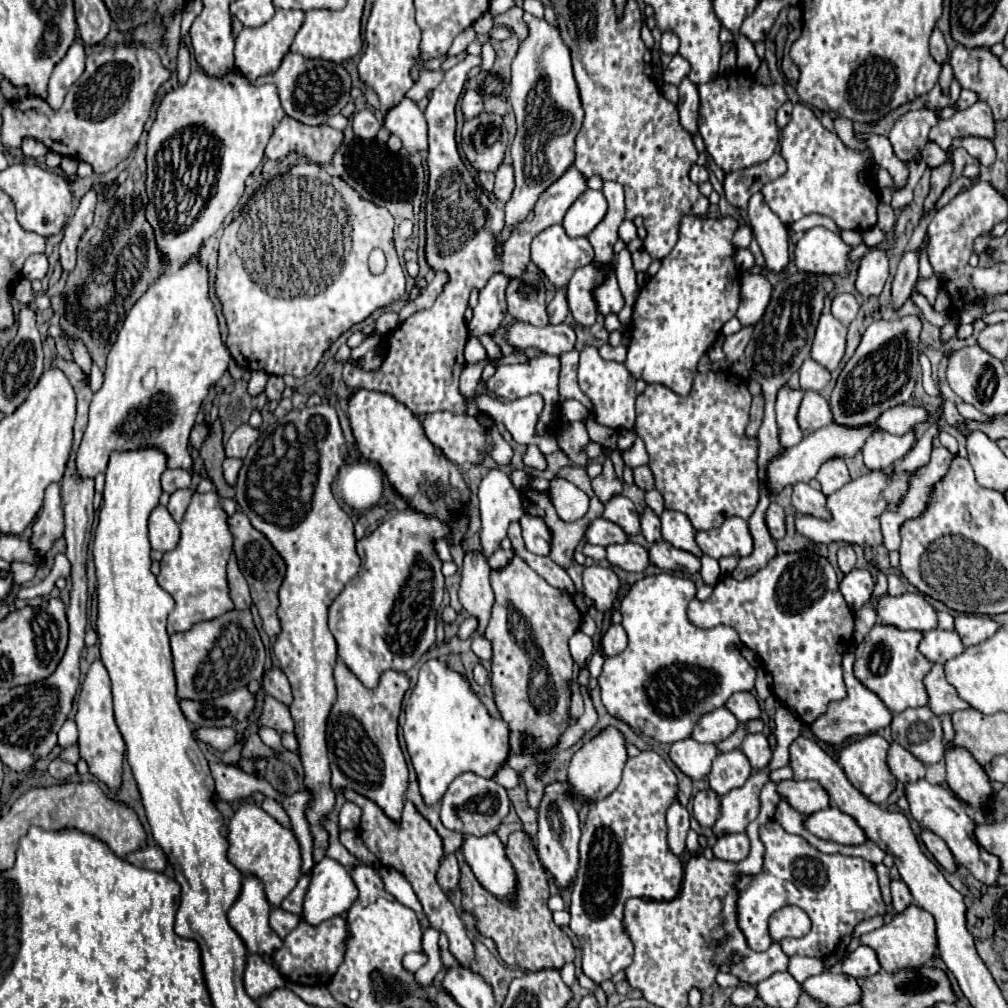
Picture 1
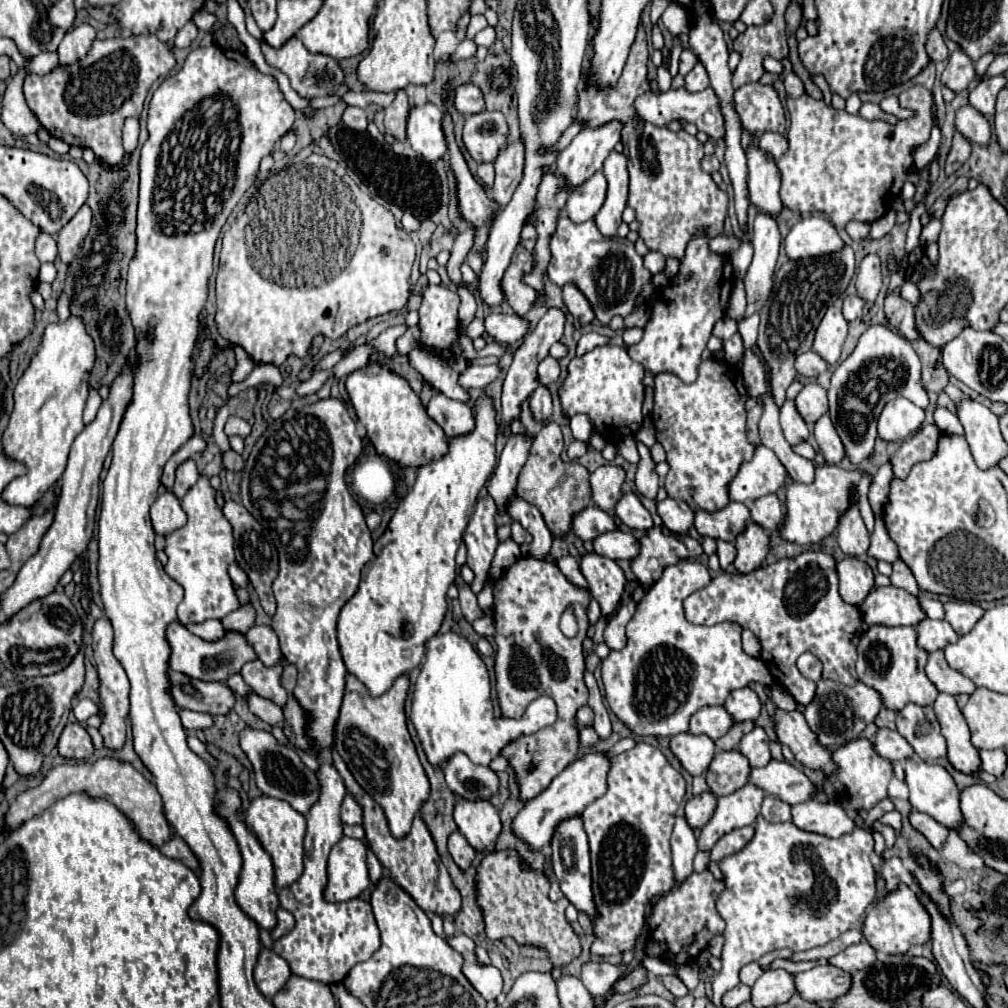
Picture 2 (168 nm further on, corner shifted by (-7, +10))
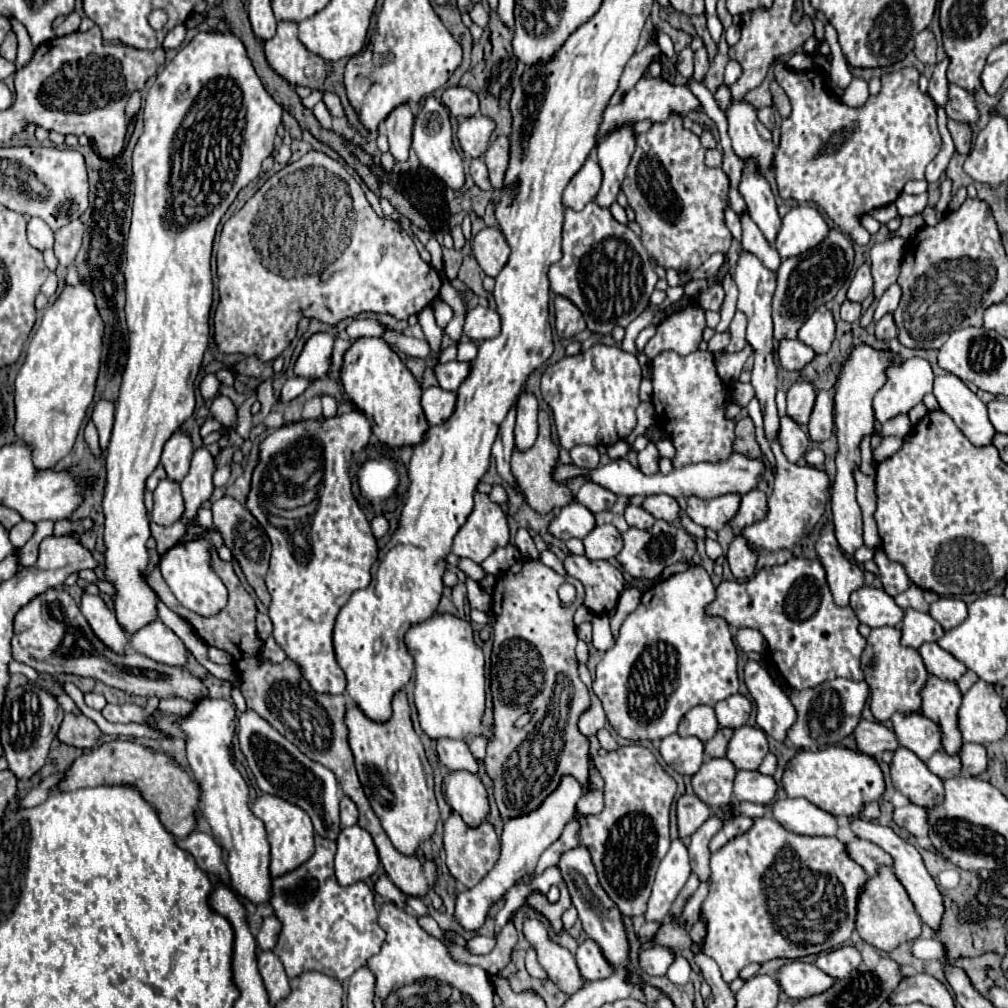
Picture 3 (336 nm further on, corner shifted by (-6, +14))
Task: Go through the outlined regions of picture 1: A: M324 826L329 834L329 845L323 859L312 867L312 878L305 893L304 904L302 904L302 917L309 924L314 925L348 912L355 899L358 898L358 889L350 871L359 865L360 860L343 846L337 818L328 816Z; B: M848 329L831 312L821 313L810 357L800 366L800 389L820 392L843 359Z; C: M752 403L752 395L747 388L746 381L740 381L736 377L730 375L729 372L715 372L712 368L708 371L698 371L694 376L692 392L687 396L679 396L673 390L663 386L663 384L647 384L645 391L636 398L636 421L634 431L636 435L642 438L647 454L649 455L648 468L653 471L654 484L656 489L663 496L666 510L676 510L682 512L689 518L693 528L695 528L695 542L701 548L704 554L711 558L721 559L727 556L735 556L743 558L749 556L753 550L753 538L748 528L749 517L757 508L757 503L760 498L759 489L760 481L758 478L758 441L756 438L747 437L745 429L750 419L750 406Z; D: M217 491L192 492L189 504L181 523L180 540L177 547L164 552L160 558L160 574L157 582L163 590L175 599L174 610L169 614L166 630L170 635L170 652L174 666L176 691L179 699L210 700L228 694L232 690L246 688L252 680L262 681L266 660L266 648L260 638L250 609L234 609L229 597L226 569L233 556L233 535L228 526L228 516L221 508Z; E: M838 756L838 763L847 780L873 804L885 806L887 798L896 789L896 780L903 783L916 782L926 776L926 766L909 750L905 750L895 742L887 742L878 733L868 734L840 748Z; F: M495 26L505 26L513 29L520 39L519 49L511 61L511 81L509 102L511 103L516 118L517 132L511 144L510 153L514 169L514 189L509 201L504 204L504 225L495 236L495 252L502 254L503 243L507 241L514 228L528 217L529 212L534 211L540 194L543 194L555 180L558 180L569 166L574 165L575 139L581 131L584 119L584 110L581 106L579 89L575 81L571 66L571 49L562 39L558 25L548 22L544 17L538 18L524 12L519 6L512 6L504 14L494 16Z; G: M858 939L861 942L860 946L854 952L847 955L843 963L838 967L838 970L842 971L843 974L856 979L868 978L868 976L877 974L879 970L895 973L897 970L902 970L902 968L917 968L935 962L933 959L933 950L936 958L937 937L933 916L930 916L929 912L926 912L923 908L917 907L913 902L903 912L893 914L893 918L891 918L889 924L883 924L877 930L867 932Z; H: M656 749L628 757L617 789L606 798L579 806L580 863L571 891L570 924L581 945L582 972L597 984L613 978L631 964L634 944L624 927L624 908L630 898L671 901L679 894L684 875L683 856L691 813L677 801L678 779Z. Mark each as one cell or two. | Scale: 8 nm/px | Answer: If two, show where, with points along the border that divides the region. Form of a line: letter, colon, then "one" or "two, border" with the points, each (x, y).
A: two, border (325, 855), (337, 859), (349, 871)
B: two, border (810, 357), (820, 364), (830, 373)
C: two, border (747, 521), (742, 517), (732, 515), (727, 517), (717, 527), (696, 531)
D: two, border (234, 609), (212, 619), (196, 623), (186, 631), (170, 635)
E: two, border (890, 743), (885, 759), (888, 770), (896, 779)
F: two, border (524, 12), (521, 16), (526, 26), (527, 35), (520, 41)
G: two, border (861, 944), (868, 945), (872, 949), (882, 969)
H: two, border (676, 801), (665, 812), (666, 844), (674, 855), (682, 858)

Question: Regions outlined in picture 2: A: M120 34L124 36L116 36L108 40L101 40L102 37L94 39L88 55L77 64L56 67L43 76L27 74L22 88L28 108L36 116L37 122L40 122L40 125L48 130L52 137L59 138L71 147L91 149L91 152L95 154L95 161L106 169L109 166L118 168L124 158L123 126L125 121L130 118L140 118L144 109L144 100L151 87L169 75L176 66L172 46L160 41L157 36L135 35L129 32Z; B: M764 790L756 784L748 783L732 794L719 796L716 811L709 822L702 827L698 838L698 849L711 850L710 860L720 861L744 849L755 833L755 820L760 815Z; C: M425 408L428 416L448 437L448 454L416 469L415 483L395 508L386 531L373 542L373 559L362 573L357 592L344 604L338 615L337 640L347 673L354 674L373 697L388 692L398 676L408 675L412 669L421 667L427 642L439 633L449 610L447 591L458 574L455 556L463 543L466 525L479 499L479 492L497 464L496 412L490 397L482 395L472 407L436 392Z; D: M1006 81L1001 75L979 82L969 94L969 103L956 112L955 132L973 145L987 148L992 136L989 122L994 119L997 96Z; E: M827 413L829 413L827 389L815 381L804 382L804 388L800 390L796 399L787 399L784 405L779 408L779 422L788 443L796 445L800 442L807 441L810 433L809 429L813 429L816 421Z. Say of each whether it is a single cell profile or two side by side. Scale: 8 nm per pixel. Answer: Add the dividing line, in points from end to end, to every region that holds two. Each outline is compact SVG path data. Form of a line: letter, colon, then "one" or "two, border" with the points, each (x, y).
A: one
B: two, border (753, 826), (751, 824), (744, 825), (724, 833), (713, 844), (711, 849)
C: two, border (473, 407), (475, 425), (471, 432), (449, 439)
D: two, border (967, 104), (973, 106), (990, 120)
E: two, border (795, 400), (795, 407), (809, 428)

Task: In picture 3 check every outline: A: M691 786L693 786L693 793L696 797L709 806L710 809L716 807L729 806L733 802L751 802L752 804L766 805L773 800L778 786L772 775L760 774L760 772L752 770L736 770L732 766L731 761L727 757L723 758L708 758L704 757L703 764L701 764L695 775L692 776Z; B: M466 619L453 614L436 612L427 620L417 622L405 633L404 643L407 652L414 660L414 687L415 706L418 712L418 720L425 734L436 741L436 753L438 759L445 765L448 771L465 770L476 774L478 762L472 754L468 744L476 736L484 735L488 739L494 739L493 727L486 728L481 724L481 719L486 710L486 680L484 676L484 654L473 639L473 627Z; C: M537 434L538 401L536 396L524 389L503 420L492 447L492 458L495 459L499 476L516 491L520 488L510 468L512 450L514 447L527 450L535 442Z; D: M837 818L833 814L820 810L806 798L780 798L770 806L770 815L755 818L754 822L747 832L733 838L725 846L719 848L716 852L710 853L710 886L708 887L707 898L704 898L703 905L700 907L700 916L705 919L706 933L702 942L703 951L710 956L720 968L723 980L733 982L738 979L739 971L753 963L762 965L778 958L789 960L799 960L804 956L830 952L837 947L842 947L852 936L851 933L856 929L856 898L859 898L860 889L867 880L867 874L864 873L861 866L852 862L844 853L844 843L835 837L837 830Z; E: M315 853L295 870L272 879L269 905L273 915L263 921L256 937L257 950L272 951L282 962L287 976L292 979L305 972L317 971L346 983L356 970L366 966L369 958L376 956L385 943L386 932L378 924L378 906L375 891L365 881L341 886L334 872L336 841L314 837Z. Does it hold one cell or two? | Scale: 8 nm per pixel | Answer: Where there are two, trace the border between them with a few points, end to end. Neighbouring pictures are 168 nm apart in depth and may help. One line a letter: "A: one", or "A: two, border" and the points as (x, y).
A: two, border (738, 771), (732, 781), (733, 801)
B: two, border (435, 740), (439, 737), (452, 737), (462, 739), (467, 744)
C: two, border (515, 405), (515, 423), (513, 426), (515, 446)
D: two, border (769, 816), (793, 833), (834, 837)
E: two, border (274, 914), (279, 923), (279, 932), (273, 950)

